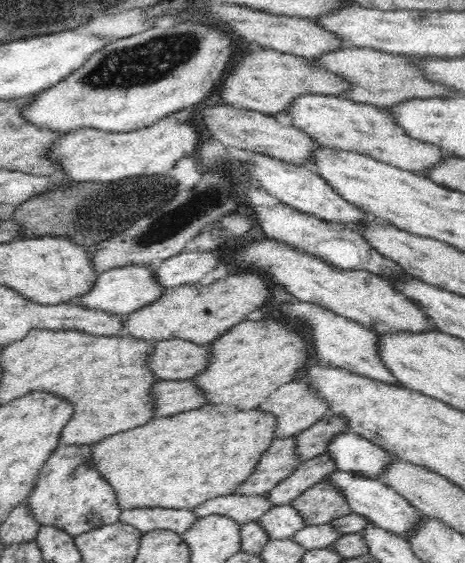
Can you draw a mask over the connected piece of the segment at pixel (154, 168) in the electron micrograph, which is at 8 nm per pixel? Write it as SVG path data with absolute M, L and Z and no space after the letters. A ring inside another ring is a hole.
M171 115L135 131L107 132L95 128L81 128L67 132L67 135L53 143L49 158L59 162L60 172L67 174L74 182L104 183L165 174L175 167L179 159L189 157L197 151L201 137L201 131L197 131L192 121L181 122Z

